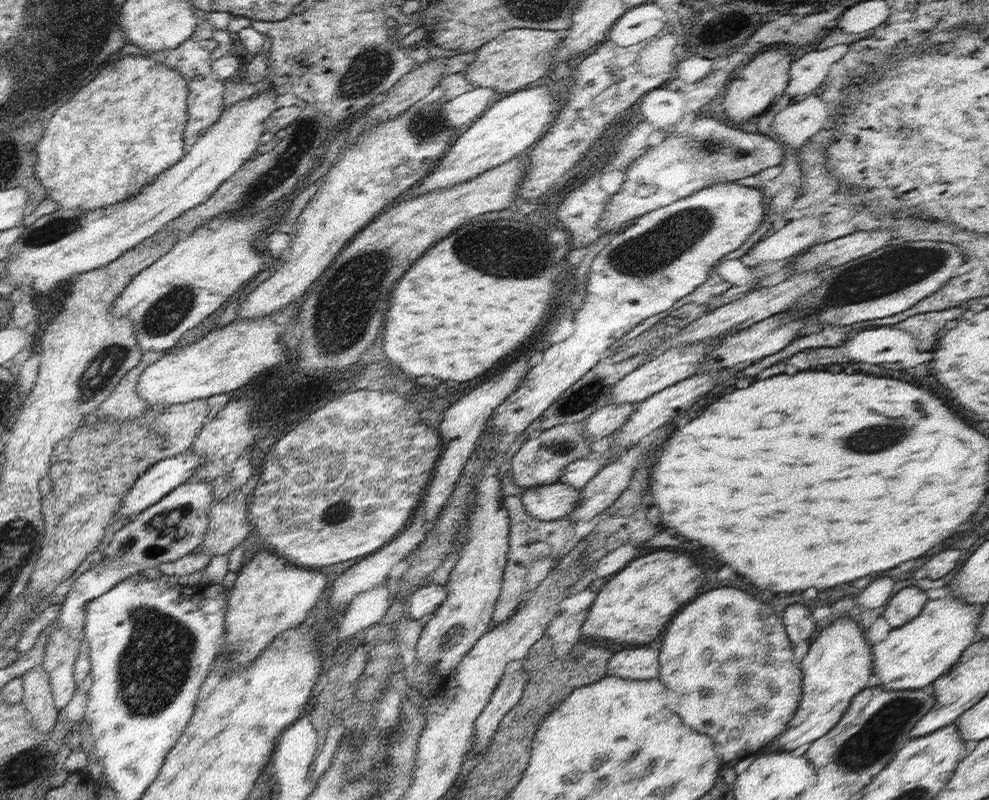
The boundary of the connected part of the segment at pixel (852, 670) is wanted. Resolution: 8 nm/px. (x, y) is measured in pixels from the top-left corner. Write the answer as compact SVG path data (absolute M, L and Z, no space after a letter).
M838 618L830 626L826 626L817 639L809 646L807 655L801 660L802 694L799 708L796 709L794 718L787 724L784 732L773 738L769 744L757 754L768 751L792 751L802 744L810 744L824 736L838 724L842 715L848 710L849 704L863 688L866 688L868 679L873 670L873 652L871 644L864 638L866 630L856 620Z

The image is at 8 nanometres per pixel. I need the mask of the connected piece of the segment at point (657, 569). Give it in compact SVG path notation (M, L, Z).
M660 550L636 558L602 586L598 598L588 608L581 638L606 638L616 644L648 644L656 640L676 612L696 596L704 580L702 570L684 554Z

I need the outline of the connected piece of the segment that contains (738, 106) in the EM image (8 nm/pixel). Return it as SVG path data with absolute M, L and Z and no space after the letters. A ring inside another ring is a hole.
M779 44L758 53L746 66L736 72L735 78L727 85L722 109L729 120L734 122L748 122L756 120L770 105L778 102L785 95L788 81L790 81L790 65L792 56L785 44Z

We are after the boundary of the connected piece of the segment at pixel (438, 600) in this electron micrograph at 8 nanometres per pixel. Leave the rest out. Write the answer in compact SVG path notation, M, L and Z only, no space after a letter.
M446 584L423 585L408 598L407 614L409 618L420 620L432 616L443 603L447 595Z

